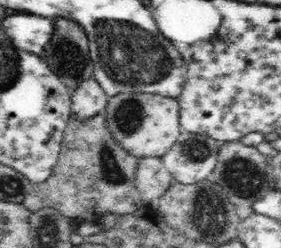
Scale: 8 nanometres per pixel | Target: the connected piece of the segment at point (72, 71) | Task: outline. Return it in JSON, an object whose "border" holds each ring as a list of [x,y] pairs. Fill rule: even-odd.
{"border":[[[61,16],[51,20],[54,34],[44,49],[43,58],[51,71],[72,91],[83,80],[93,78],[89,40],[79,22]]]}

